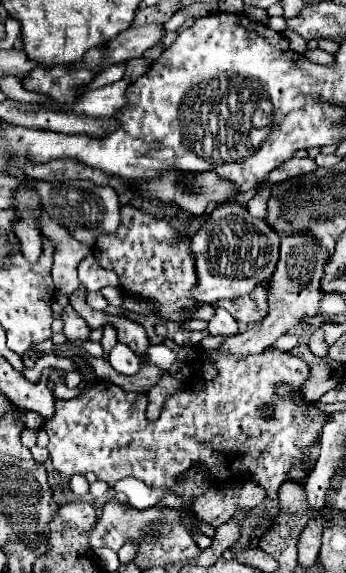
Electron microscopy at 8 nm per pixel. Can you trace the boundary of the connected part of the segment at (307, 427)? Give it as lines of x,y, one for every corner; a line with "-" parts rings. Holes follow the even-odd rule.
266,349
258,355
248,355
246,359
236,359
228,355
220,355
214,363
218,369
218,379
206,381
204,389
194,389
186,387
184,391
176,393
170,397
162,409
162,415
158,421
148,421
144,411
146,411
146,395
144,393
128,393
120,389
114,383
108,381
98,381
96,385
88,387
82,395
74,399
56,399
56,415
52,419
46,419
46,433
50,437
50,459
52,467
66,475
72,477
76,473
86,475
92,471
98,479
106,481
108,485
114,485
116,481
124,477
136,477
144,481
150,487
158,489
168,489
176,483
176,479
186,473
190,467
204,463
210,471
210,475
218,481
224,483
232,477
246,475
254,481
258,481
266,491
266,509
270,513
270,519
262,519
260,527
268,529
280,511
278,505
278,489
284,481
290,481
288,471
290,465
296,457
302,457
306,449
314,443
316,435
322,431
322,425
326,423
326,411
306,411
302,405
296,405
290,399
282,399
274,393
276,383
290,383
296,387
298,395
302,389
302,383
308,379
308,365
300,361
298,357
292,357
288,351
276,351
276,349
-
272,405
274,415
270,419
264,419
260,415
260,407

